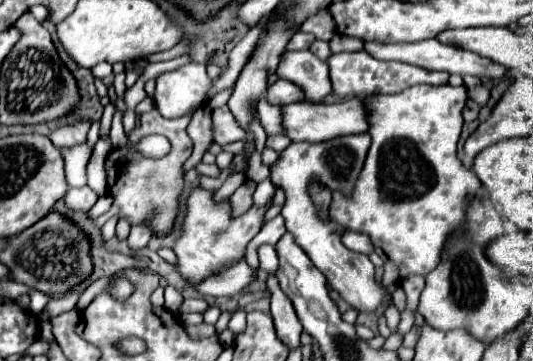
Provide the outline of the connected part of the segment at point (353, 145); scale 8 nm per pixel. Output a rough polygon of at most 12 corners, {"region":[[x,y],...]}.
{"region":[[371,137],[291,143],[271,167],[285,189],[285,227],[357,313],[385,287],[343,227],[321,221],[307,195],[317,177],[349,193]]}

